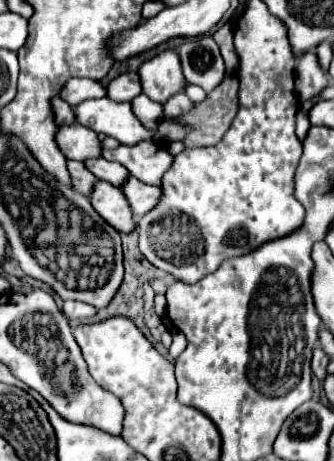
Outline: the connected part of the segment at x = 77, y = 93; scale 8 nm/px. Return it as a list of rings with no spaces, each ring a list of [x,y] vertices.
[[[71,78],[65,84],[65,88],[61,90],[61,98],[71,106],[81,104],[83,100],[103,98],[103,96],[107,96],[105,86],[97,80],[91,80],[91,78]]]

